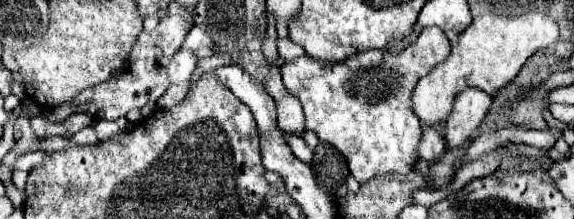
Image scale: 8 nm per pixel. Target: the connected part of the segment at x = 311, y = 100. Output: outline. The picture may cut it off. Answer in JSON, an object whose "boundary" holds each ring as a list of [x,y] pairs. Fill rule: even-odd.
{"boundary":[[[428,26],[416,42],[398,54],[372,50],[346,58],[344,62],[318,62],[302,56],[282,62],[280,72],[284,86],[304,108],[306,130],[314,130],[320,142],[328,142],[340,150],[350,174],[362,184],[376,174],[408,174],[416,166],[422,126],[410,106],[412,90],[448,54],[448,38],[438,26]]]}

